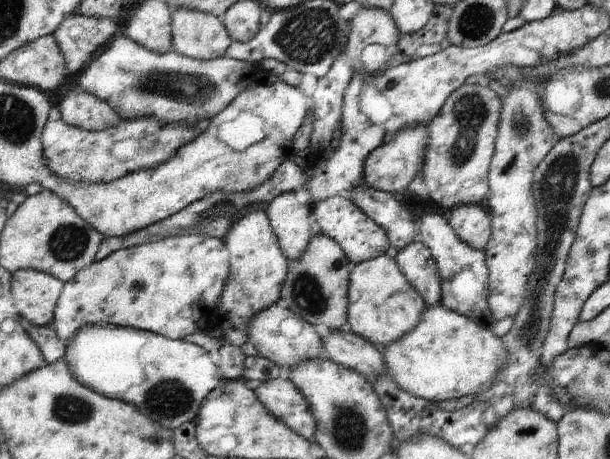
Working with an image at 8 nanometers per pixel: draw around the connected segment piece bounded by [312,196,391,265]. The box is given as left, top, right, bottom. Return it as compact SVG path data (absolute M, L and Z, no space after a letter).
M340 196L312 205L312 213L320 226L321 234L333 238L344 254L356 265L386 255L391 246L385 231L377 223L367 218L366 214L354 203L342 199Z

